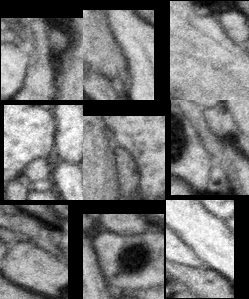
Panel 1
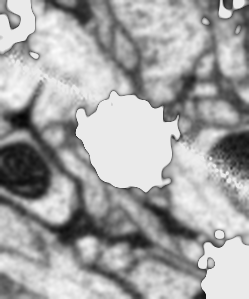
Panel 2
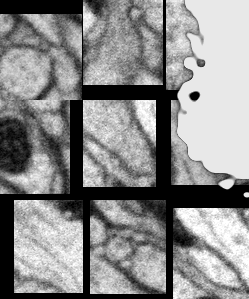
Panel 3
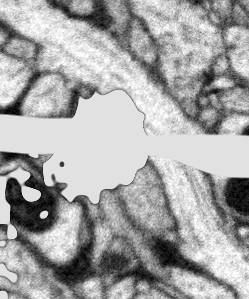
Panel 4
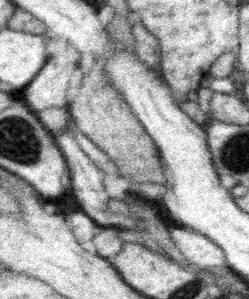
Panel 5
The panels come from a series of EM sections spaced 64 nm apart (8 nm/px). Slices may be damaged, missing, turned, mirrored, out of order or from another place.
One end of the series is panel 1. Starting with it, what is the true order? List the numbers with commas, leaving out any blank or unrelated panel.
1, 3, 5, 2, 4

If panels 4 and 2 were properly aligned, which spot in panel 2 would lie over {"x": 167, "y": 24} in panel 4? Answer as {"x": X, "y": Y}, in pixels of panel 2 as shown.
{"x": 150, "y": 27}

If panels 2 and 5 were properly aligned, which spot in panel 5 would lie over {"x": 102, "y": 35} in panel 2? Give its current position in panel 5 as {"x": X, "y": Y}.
{"x": 120, "y": 25}

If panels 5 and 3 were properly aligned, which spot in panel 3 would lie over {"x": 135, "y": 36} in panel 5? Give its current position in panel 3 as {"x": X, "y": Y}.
{"x": 138, "y": 31}

